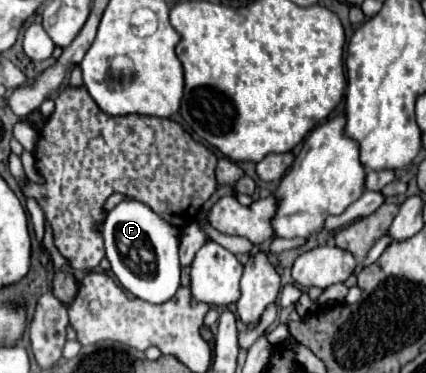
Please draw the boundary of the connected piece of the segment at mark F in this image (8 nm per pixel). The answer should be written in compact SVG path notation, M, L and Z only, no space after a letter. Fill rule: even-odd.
M120 201L108 213L102 225L102 237L112 273L134 297L160 305L176 295L180 287L178 229L164 223L164 219L160 219L148 205L136 201Z

